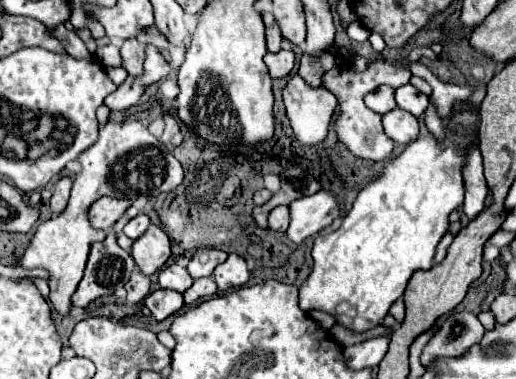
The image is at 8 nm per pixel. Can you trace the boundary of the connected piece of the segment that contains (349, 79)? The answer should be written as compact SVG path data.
M337 58L337 68L323 74L323 86L337 96L339 106L341 106L341 116L337 118L335 132L337 132L339 140L355 156L365 158L365 160L375 160L375 162L389 160L393 156L395 142L391 142L391 138L387 138L383 126L381 126L381 116L377 112L369 110L365 106L363 98L365 98L365 94L377 90L383 84L387 84L387 86L403 86L403 84L409 82L409 78L411 78L411 72L407 68L393 66L393 64L387 64L387 62L373 62L365 72L351 72L349 64L339 60L339 58Z

